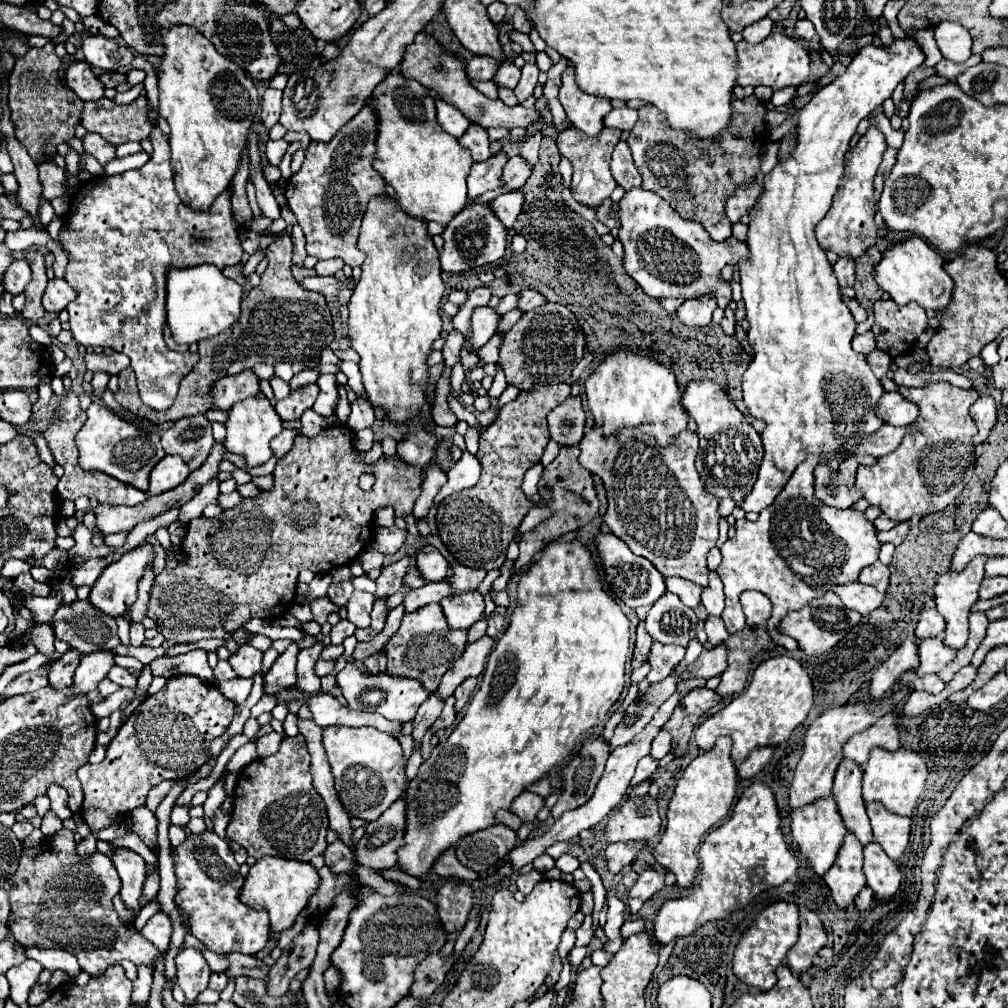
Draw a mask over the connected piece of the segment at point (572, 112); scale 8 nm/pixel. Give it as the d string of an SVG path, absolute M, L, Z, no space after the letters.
M568 65L562 73L562 85L558 95L568 119L574 127L582 129L588 135L598 135L604 127L602 119L606 113L610 113L612 105L604 97L594 97L588 93L582 93L574 81L574 69Z

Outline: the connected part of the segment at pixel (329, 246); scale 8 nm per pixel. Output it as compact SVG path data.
M366 105L360 109L360 113L350 119L338 135L332 137L328 143L312 141L310 147L306 149L306 159L302 163L302 169L288 179L286 185L286 199L288 207L294 211L298 225L304 227L306 235L306 253L316 257L316 259L342 259L346 265L356 267L364 261L364 253L356 249L356 239L358 239L358 229L360 221L364 217L364 209L370 201L370 197L382 195L384 193L384 179L372 169L372 155L376 151L376 113Z

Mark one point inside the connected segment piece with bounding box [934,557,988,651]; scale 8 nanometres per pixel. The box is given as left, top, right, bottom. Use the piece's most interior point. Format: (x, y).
(956, 591)

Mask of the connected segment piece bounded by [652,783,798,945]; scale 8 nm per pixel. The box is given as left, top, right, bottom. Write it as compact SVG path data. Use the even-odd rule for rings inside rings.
M764 783L750 785L732 809L732 815L700 845L700 871L694 891L688 897L664 901L652 921L656 945L666 945L676 937L688 937L708 921L722 919L736 909L746 907L758 893L786 883L798 869L780 831L776 797Z

